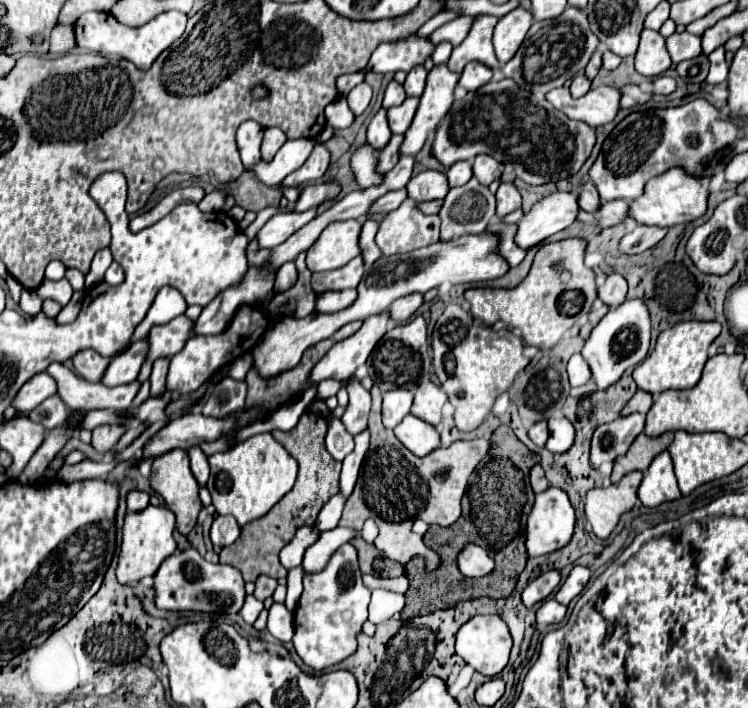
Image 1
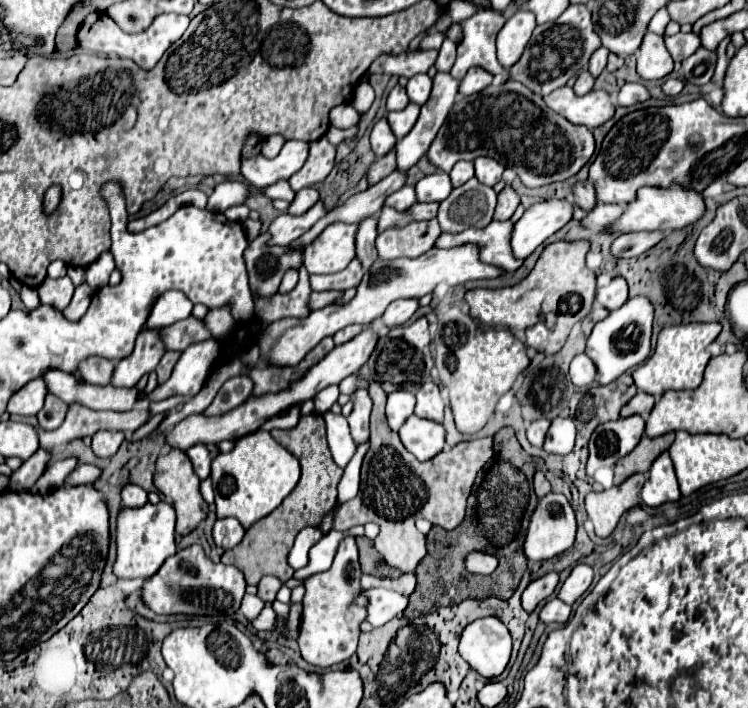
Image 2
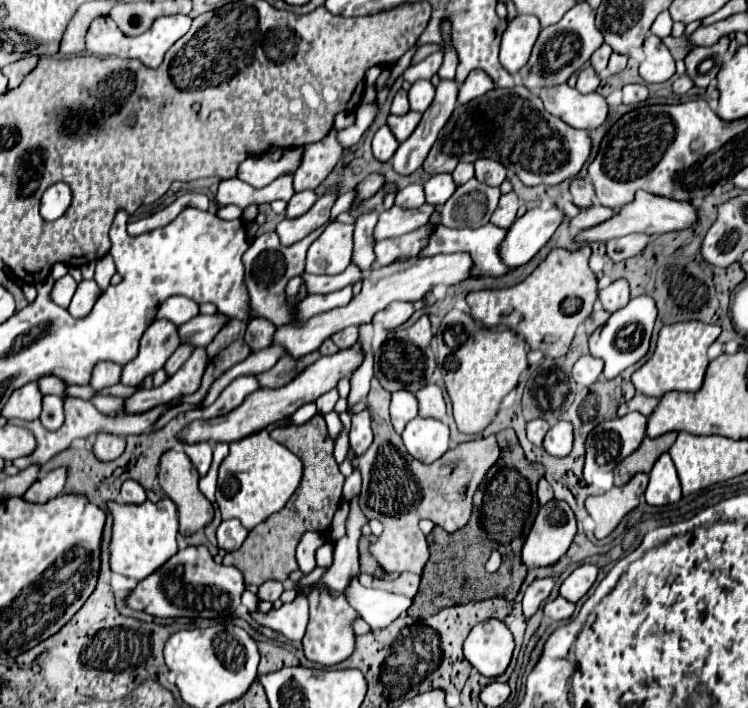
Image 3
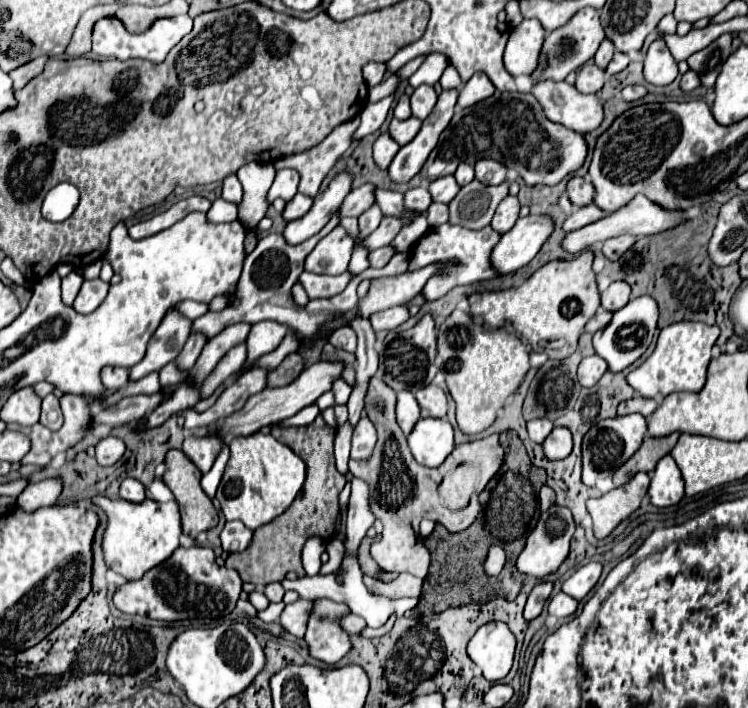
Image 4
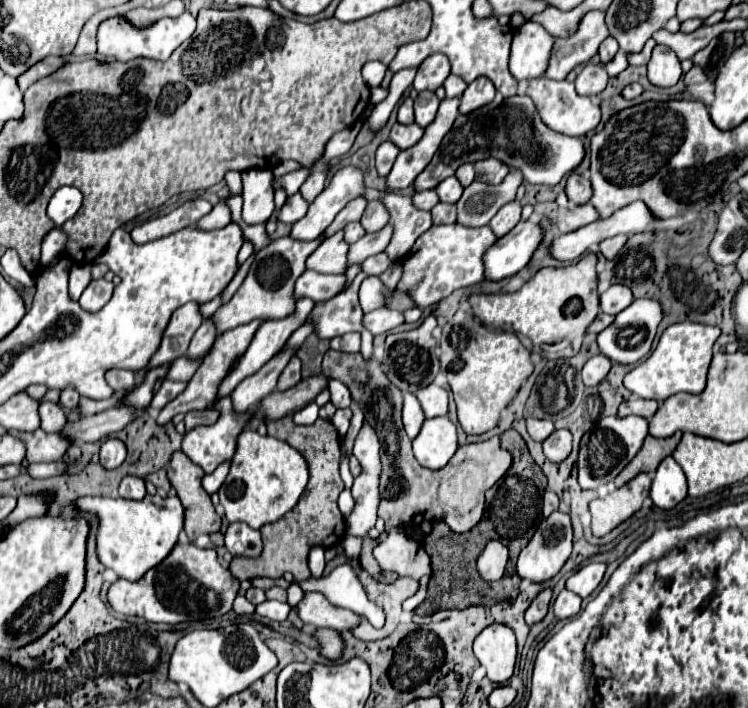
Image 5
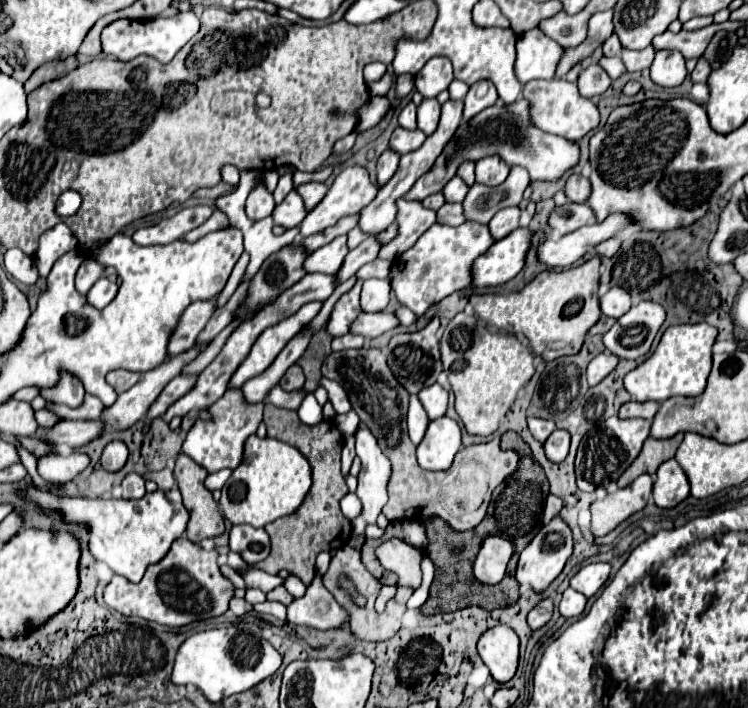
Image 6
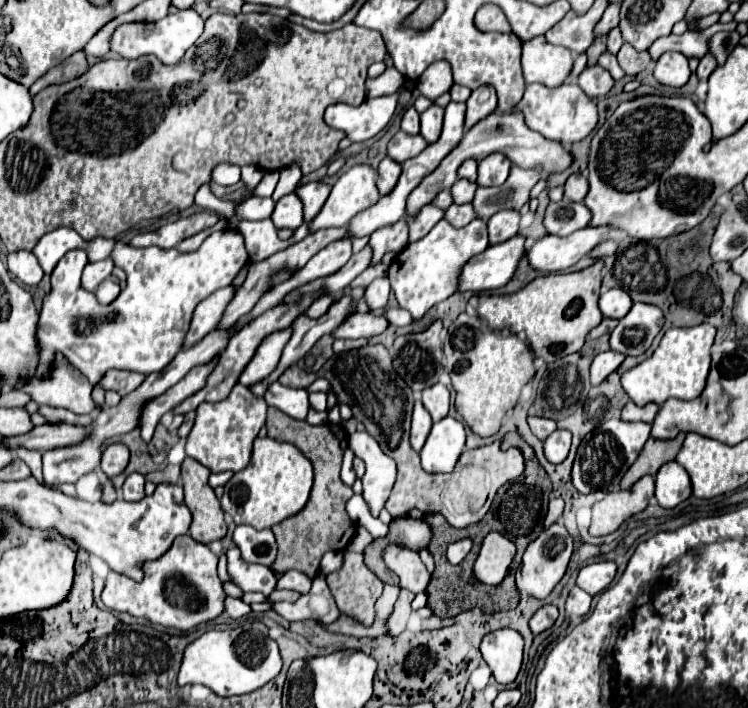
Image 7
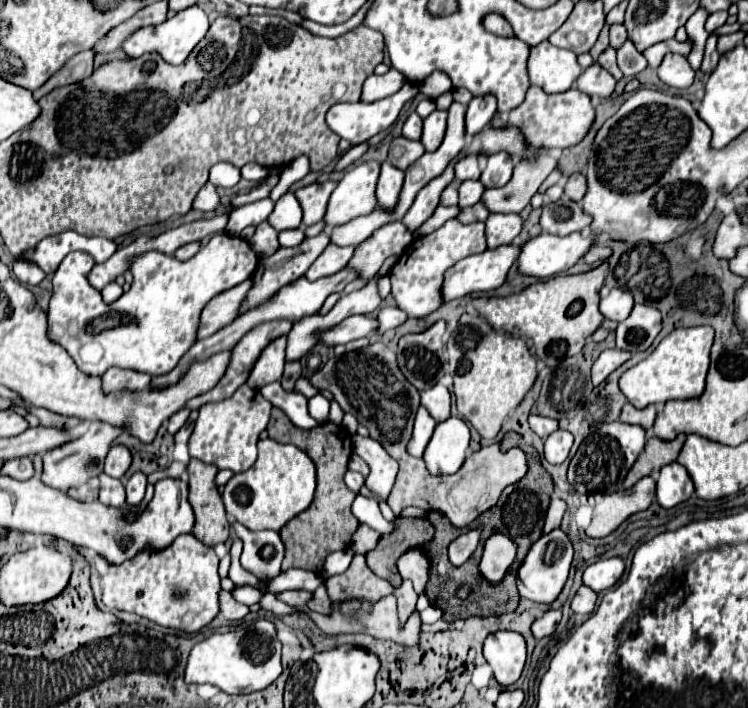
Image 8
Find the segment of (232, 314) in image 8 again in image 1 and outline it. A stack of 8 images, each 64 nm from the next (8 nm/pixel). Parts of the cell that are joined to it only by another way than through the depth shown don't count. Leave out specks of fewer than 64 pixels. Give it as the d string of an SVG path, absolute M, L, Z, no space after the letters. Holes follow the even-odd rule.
M146 338L134 342L130 346L130 350L118 354L116 358L112 358L108 370L106 370L106 378L102 378L102 382L106 386L118 386L118 384L130 384L138 378L142 362L146 362L150 352L150 342L146 342Z

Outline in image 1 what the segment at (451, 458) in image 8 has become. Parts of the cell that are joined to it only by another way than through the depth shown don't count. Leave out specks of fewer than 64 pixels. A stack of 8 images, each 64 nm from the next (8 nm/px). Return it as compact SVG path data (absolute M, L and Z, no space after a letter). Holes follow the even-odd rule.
M408 414L400 422L400 426L394 428L394 434L414 456L420 456L420 458L440 448L440 432L432 424L412 414Z

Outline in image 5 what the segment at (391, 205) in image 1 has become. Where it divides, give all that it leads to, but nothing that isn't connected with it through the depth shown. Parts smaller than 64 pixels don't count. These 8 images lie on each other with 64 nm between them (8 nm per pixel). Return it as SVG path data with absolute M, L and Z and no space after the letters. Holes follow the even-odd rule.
M434 190L416 192L416 194L412 196L412 200L414 200L414 206L418 206L420 210L432 210L432 208L440 202L440 198L438 198L438 194L436 194Z

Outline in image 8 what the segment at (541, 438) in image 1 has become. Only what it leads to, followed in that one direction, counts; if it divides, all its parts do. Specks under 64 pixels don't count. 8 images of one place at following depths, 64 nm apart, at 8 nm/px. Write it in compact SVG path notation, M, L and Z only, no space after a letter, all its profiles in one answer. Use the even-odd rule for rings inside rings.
M532 414L532 416L528 418L528 424L530 424L530 428L532 428L540 438L548 438L552 432L558 430L558 420L546 418L546 416L538 416L538 414Z

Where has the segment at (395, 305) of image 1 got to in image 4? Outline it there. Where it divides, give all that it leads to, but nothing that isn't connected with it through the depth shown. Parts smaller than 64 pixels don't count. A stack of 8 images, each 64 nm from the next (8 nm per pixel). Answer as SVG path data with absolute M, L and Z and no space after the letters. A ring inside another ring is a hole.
M394 306L394 308L388 308L388 310L372 314L368 320L370 320L374 332L382 332L382 330L394 330L394 328L398 328L408 318L410 316L408 316L408 308L406 306Z

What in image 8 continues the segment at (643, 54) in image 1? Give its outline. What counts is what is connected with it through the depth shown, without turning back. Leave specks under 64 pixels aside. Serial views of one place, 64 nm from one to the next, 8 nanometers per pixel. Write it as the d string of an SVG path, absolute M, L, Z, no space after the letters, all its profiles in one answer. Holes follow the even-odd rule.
M666 54L658 68L658 76L672 88L690 88L694 82L694 70L682 54Z

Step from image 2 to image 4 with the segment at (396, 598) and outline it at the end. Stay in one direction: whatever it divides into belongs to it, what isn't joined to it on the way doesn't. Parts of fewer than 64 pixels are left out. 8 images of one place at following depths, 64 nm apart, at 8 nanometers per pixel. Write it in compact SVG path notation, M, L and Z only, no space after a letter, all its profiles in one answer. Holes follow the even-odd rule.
M348 555L344 558L340 572L332 572L332 574L326 574L326 576L304 576L304 578L296 578L294 582L282 580L282 586L284 586L284 590L296 590L296 592L298 592L302 598L306 598L306 600L328 598L328 600L332 600L332 602L342 602L342 604L346 604L354 614L362 616L370 628L380 628L380 626L384 626L386 620L390 618L390 614L402 616L404 612L414 609L419 602L419 598L390 600L390 598L384 598L384 596L374 596L374 594L370 594L368 588L364 586L364 582L362 582L362 570L360 570L358 558L352 555Z

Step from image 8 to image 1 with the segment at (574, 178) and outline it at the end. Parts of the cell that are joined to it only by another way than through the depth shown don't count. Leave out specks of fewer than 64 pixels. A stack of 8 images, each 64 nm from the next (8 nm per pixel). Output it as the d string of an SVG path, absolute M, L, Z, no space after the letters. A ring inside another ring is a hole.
M586 182L582 184L580 188L580 194L578 194L578 204L582 210L586 212L596 212L598 206L600 206L600 196L598 196L598 190L592 182Z

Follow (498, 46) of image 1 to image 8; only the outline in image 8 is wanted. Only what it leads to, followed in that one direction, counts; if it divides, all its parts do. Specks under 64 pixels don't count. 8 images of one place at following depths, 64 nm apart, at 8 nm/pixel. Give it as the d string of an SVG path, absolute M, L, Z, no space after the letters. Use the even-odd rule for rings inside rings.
M542 42L530 48L528 58L530 82L544 88L548 94L562 94L572 88L572 84L582 74L582 68L576 60L576 54Z

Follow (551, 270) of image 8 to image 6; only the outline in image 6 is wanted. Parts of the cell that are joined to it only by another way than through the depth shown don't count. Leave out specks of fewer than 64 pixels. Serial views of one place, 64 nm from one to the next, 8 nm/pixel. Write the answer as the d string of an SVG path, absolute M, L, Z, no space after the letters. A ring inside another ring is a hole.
M612 214L600 224L588 224L580 230L574 230L560 238L546 238L538 248L536 256L548 268L570 268L580 260L590 248L598 246L602 240L608 240L616 230L630 226L626 214Z

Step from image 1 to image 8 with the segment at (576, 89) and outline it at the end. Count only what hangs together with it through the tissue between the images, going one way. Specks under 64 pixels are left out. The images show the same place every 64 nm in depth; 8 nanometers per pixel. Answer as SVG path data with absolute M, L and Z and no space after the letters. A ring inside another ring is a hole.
M598 62L586 68L578 78L578 90L582 90L588 96L596 94L600 98L608 98L614 92L614 86L616 86L614 76L602 66L598 66Z

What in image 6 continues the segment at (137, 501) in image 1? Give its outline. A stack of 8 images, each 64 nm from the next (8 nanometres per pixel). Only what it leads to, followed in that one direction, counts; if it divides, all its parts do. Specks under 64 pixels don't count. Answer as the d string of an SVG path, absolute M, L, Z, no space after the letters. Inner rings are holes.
M128 474L124 480L122 480L122 498L130 500L138 500L146 494L144 490L144 478L140 474Z

